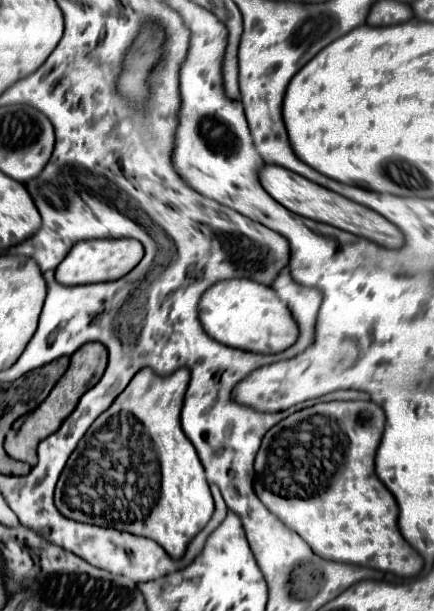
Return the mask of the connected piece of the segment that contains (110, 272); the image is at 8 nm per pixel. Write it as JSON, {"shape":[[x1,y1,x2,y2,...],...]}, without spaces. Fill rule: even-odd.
{"shape":[[89,239,79,241,69,255,55,269,55,277,61,285,87,285,101,281,115,281,131,271,143,259,143,245,137,239]]}

